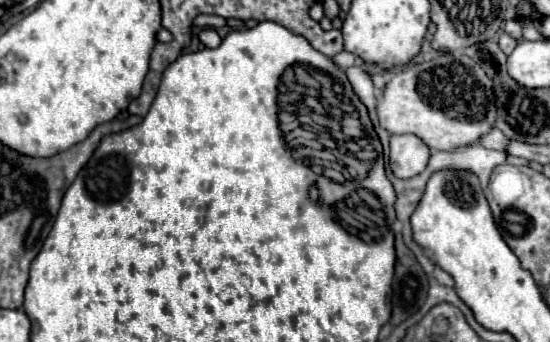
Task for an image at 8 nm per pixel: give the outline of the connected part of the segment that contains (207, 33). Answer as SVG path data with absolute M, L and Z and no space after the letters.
M210 28L202 30L202 32L198 34L198 38L200 38L200 42L202 42L206 48L216 48L216 46L222 42L222 38L216 34L216 30L210 30Z

